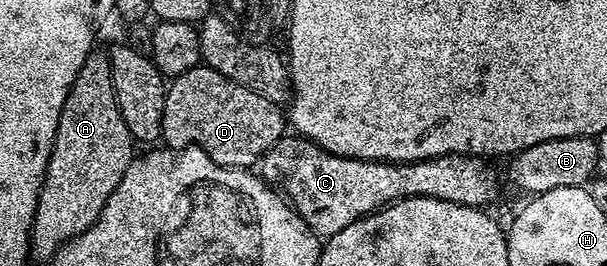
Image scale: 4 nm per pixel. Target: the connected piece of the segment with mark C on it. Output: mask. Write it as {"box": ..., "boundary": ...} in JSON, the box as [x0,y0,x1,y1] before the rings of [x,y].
{"box":[256,134,498,238],"boundary":[[[284,134],[262,155],[256,171],[271,188],[285,197],[312,231],[319,237],[329,238],[340,234],[344,226],[352,226],[352,222],[361,216],[413,196],[485,209],[490,206],[486,204],[498,196],[498,176],[486,164],[489,163],[483,157],[464,154],[444,154],[407,164],[357,160],[332,154],[304,136]]]}

